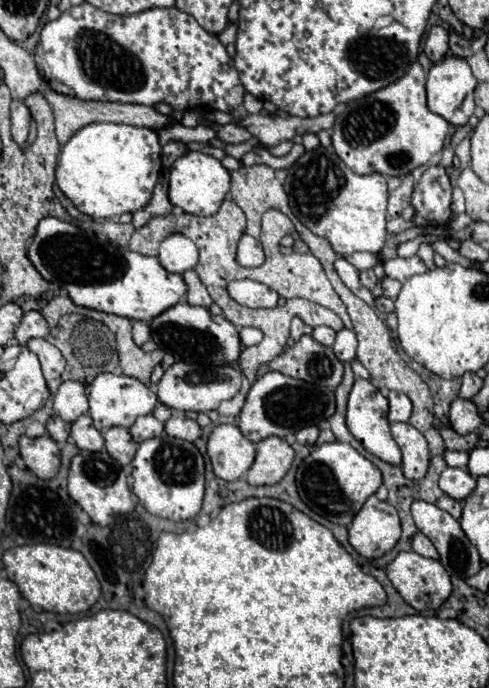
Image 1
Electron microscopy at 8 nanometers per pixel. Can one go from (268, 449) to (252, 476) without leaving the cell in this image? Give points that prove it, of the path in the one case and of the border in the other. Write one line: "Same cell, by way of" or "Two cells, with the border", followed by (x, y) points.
Same cell, by way of (267, 467)

